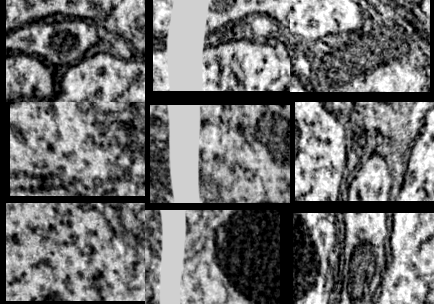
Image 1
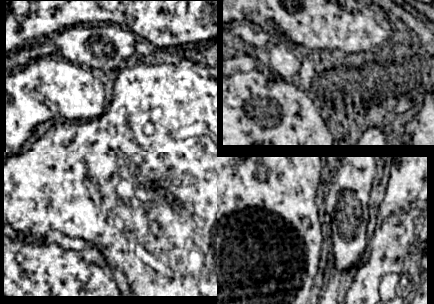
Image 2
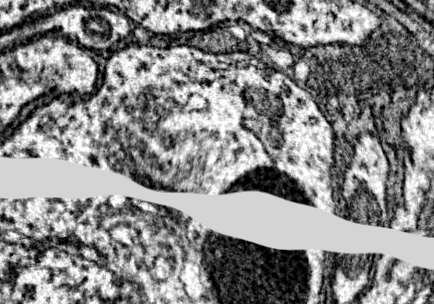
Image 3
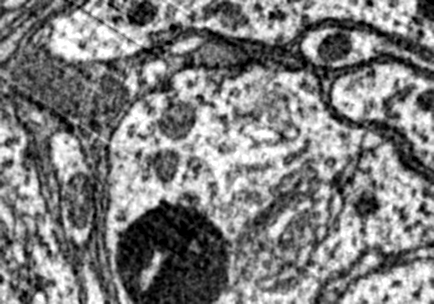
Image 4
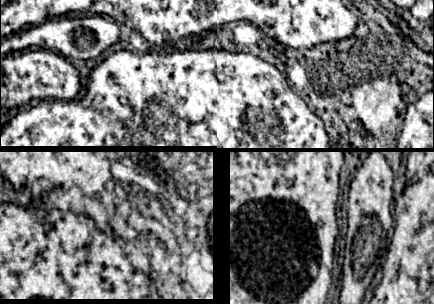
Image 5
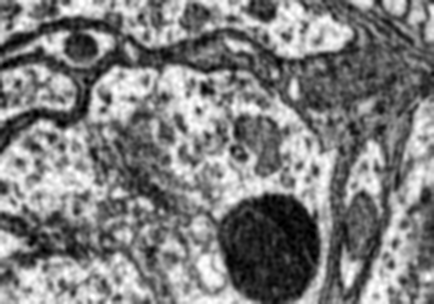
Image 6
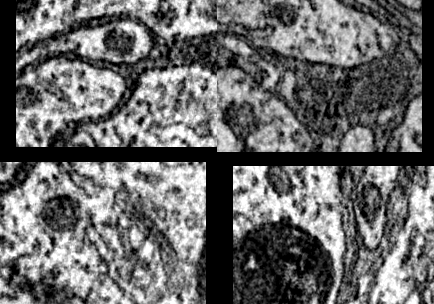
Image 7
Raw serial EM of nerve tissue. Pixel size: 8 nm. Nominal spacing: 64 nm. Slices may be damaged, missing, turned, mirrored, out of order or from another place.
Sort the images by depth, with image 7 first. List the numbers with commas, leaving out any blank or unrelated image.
7, 4, 2, 3, 6, 5, 1

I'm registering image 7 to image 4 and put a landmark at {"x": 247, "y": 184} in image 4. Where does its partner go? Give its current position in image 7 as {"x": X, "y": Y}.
{"x": 175, "y": 193}

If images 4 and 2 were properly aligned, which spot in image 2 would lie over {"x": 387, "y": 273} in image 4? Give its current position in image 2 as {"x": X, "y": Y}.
{"x": 49, "y": 265}

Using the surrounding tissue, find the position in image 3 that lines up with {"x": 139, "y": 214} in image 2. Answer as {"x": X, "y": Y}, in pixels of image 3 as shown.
{"x": 134, "y": 225}

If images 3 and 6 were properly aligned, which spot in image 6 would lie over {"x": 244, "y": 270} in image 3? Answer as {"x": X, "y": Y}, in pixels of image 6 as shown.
{"x": 260, "y": 251}

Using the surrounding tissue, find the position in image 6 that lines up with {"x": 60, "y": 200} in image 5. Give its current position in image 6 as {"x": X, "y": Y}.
{"x": 59, "y": 213}

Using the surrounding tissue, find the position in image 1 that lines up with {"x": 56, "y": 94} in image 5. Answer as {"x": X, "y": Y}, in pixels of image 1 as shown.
{"x": 37, "y": 99}

